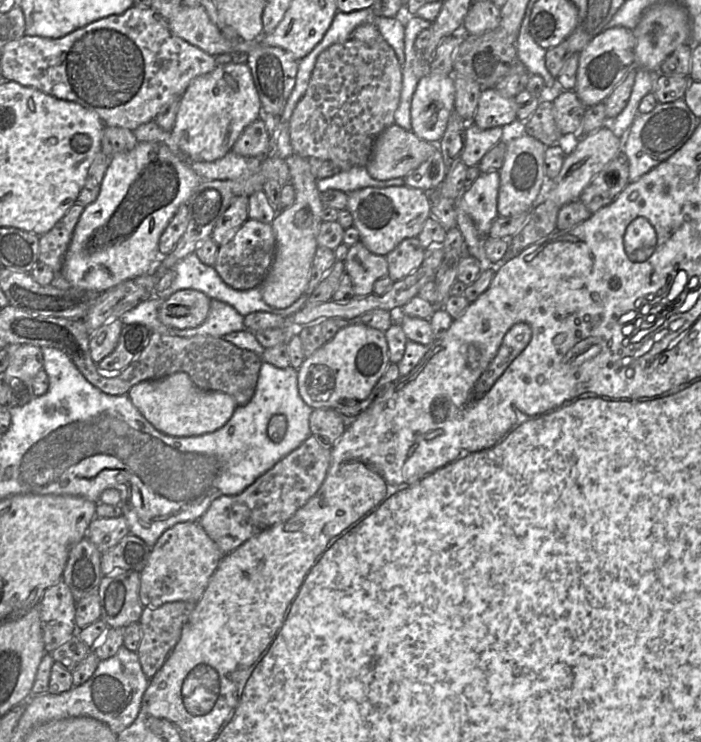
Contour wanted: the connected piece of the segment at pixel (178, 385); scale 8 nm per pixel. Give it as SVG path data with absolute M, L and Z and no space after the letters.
M185 372L140 382L127 395L158 431L173 437L191 437L213 432L226 424L238 406L227 393L199 389Z

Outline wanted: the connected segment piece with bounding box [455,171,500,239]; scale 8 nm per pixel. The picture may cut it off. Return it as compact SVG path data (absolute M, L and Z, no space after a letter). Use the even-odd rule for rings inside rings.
M499 172L481 173L461 200L455 201L455 212L456 206L466 212L483 239L488 237L493 222L499 216L497 212L499 184Z

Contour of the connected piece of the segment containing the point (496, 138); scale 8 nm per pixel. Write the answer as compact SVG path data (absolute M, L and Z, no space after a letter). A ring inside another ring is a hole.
M473 122L467 124L464 146L459 160L466 167L477 167L485 154L490 151L496 144L505 141L514 132L513 128L505 130L502 127L495 127L483 130L477 127Z

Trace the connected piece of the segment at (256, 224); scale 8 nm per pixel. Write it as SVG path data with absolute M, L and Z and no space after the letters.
M248 219L225 244L219 245L214 269L221 279L236 290L259 287L272 266L275 255L275 235L271 224Z

